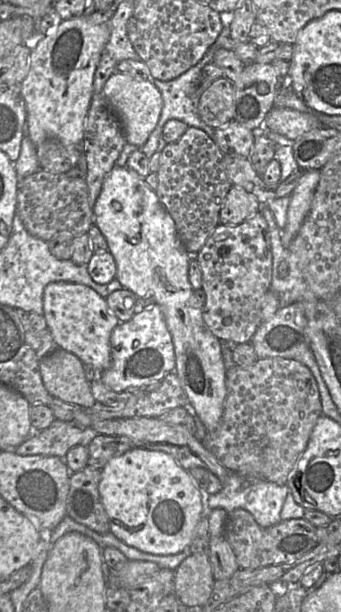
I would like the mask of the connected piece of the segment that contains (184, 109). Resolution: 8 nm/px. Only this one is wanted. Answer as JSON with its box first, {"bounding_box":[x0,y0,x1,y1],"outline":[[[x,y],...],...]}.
{"bounding_box":[139,26,232,158],"outline":[[[224,26],[221,33],[219,34],[215,43],[209,48],[203,58],[188,71],[180,75],[179,77],[170,81],[161,81],[153,79],[152,83],[158,88],[162,95],[163,107],[162,112],[156,128],[153,130],[146,144],[139,147],[141,151],[146,155],[147,158],[151,158],[154,153],[157,152],[159,147],[159,140],[162,137],[163,127],[167,121],[171,119],[177,119],[183,121],[188,126],[199,128],[203,130],[215,143],[216,143],[216,132],[215,129],[205,124],[199,116],[199,102],[202,95],[200,92],[200,74],[203,67],[213,61],[215,52],[219,48],[232,49],[232,41],[230,39],[230,26]]]}

